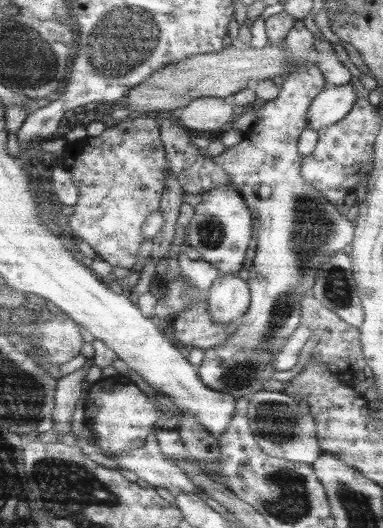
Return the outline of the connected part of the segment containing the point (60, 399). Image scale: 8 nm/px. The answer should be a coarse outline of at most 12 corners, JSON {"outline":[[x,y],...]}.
{"outline":[[84,366],[58,379],[52,413],[58,437],[71,431]]}

